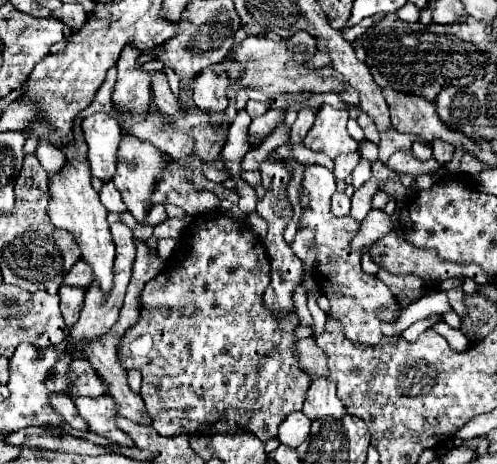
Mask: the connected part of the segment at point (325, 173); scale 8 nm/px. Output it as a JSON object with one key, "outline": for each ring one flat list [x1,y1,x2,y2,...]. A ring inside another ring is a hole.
{"outline":[[319,165,305,166,303,189,311,193,311,203,303,207,299,227,311,227,315,231,315,249,319,255,319,287,323,289,325,297,331,301,331,317,339,319,345,329,345,337,353,343,361,343,367,347,379,347,383,335,383,321,377,317,379,309,395,307,397,301,389,287,375,277,369,277,361,271,361,251,353,251,349,247,353,235,359,229,359,223,347,217,335,217,331,213,331,197,336,190,336,180,333,172]]}

